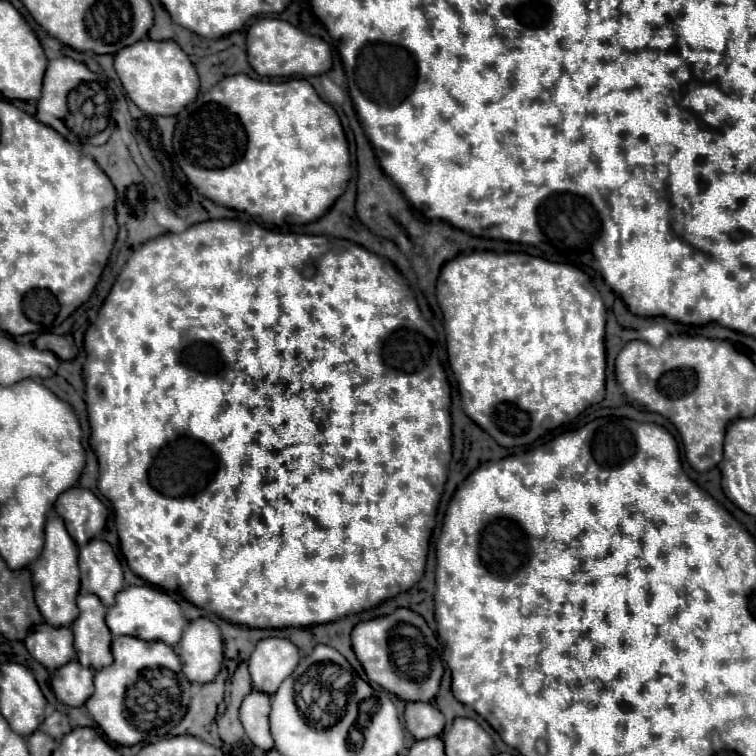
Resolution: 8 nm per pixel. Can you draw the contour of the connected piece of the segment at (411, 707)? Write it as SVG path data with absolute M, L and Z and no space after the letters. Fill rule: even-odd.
M409 702L405 706L405 726L417 740L423 740L443 732L445 716L429 702Z

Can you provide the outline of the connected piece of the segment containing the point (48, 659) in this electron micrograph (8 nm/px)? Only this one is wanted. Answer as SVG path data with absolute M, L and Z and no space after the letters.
M39 624L25 638L29 654L41 662L49 672L65 666L75 658L73 632L69 628L53 628L49 624Z

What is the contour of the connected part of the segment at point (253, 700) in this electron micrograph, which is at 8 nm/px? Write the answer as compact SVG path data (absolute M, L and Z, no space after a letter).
M257 690L245 696L241 704L241 724L249 740L265 752L273 748L273 736L269 732L269 712L271 712L271 698Z

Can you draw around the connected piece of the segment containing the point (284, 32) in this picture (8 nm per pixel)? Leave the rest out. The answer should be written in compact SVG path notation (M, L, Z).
M261 18L247 32L247 56L249 64L259 76L287 78L287 76L319 76L331 70L331 46L319 38L305 34L293 24L279 18Z

